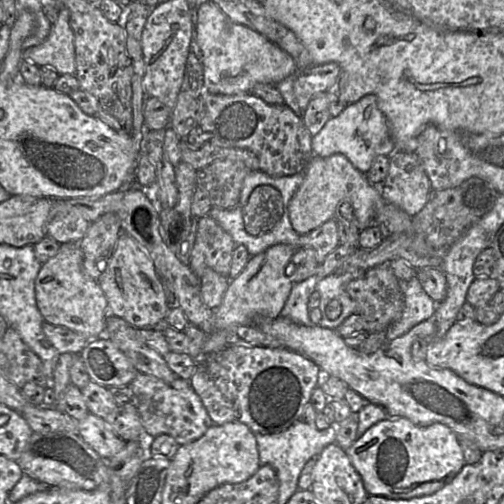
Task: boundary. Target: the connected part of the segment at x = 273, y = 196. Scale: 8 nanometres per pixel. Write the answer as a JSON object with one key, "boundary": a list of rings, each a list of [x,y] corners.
{"boundary":[[[252,170],[243,180],[238,204],[231,209],[213,206],[208,215],[232,237],[237,245],[244,245],[251,257],[276,244],[288,244],[297,249],[300,234],[291,225],[288,204],[303,179],[303,172],[272,177],[260,170]]]}

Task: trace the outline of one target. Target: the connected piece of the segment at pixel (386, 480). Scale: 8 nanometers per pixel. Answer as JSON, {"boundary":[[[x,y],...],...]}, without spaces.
{"boundary":[[[406,418],[381,420],[344,450],[370,496],[411,499],[430,495],[449,483],[465,465],[458,437],[442,423],[418,425]]]}

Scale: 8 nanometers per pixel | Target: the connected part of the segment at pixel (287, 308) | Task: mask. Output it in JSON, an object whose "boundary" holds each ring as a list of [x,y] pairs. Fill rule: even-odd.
{"boundary":[[[307,278],[301,282],[293,283],[290,295],[282,309],[280,316],[289,318],[305,326],[314,324],[309,318],[309,296],[315,288],[315,278]]]}

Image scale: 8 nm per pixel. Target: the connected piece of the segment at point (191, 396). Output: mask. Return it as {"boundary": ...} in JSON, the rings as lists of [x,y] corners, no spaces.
{"boundary":[[[139,373],[129,385],[131,401],[138,409],[148,440],[160,434],[173,437],[179,445],[190,443],[205,434],[212,423],[199,396],[190,387],[189,381],[176,378],[167,383],[156,377]]]}

